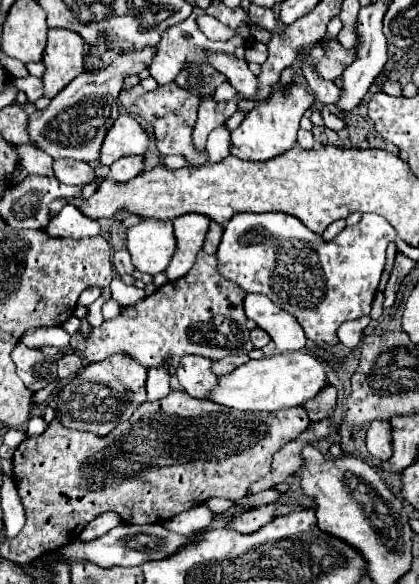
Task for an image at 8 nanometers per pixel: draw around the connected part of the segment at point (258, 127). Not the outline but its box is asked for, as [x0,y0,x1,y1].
[230,83,314,161]

